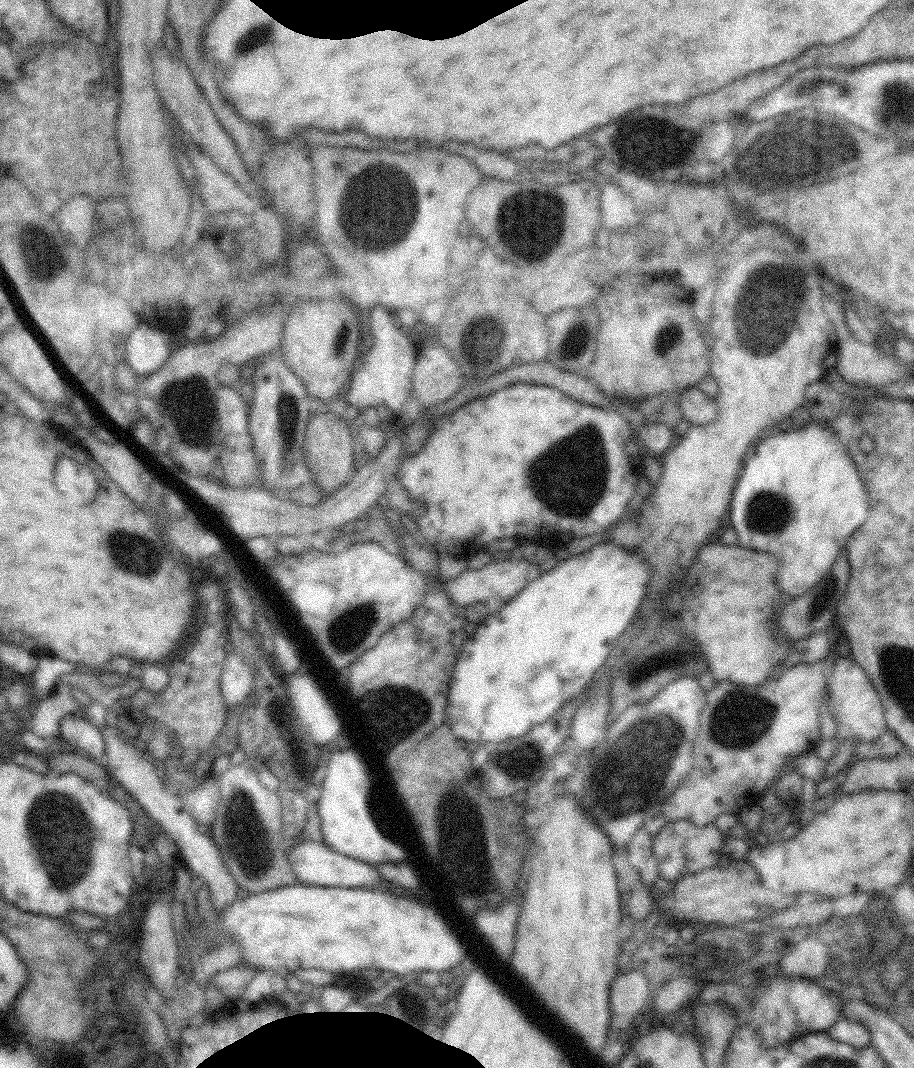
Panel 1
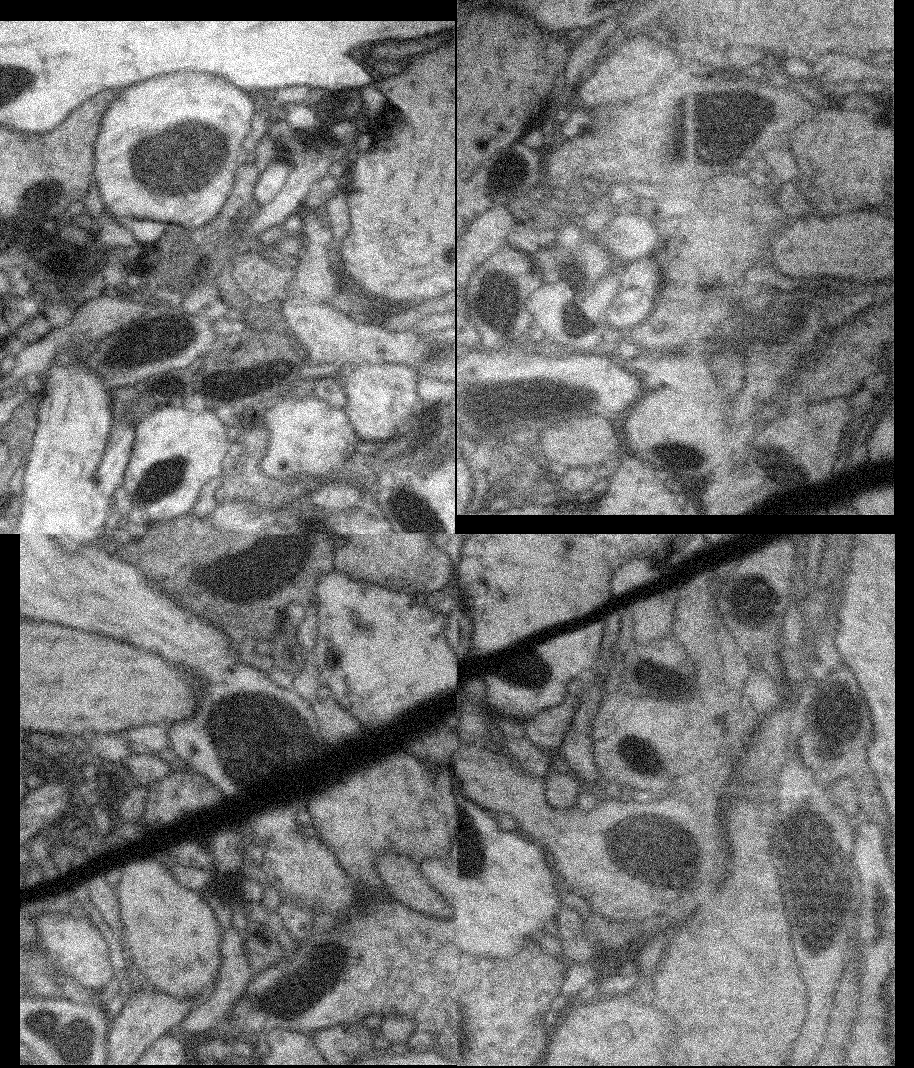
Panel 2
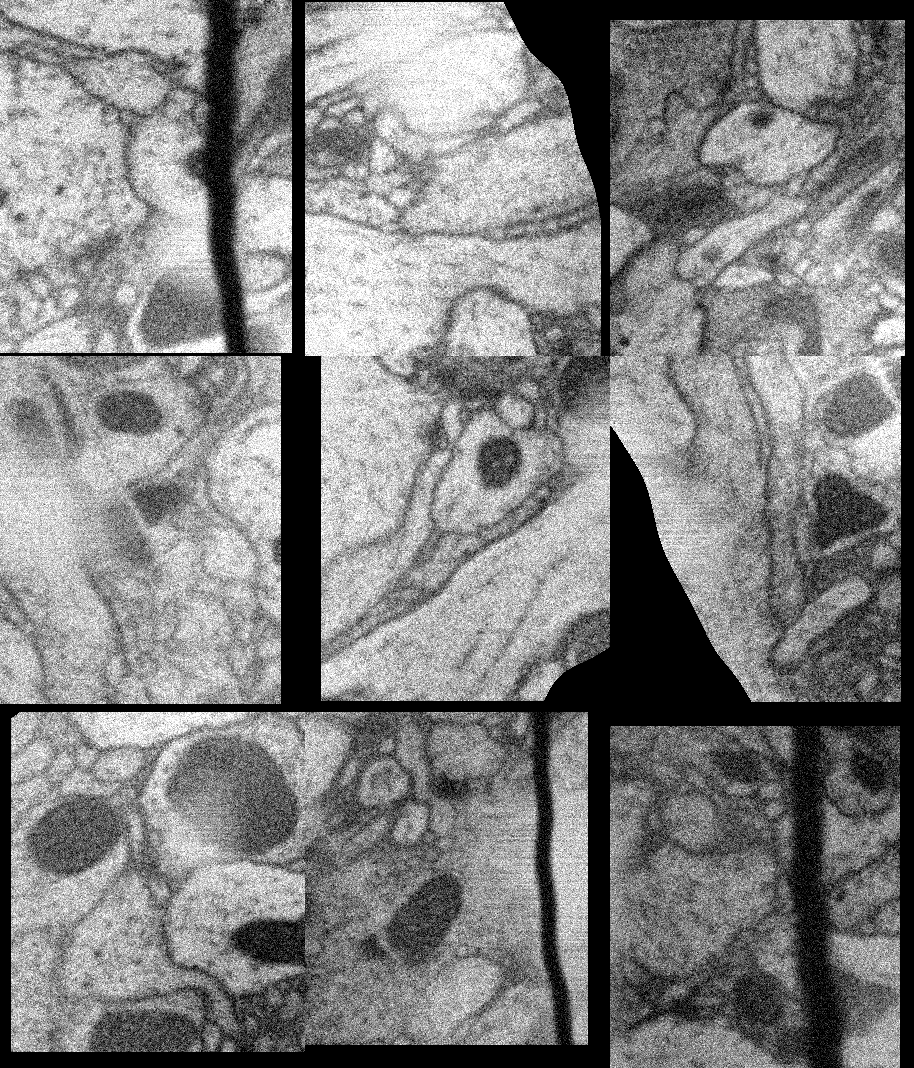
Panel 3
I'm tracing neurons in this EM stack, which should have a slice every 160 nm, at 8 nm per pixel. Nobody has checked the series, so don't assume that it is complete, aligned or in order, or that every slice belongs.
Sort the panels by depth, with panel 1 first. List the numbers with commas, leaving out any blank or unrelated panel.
1, 2, 3

